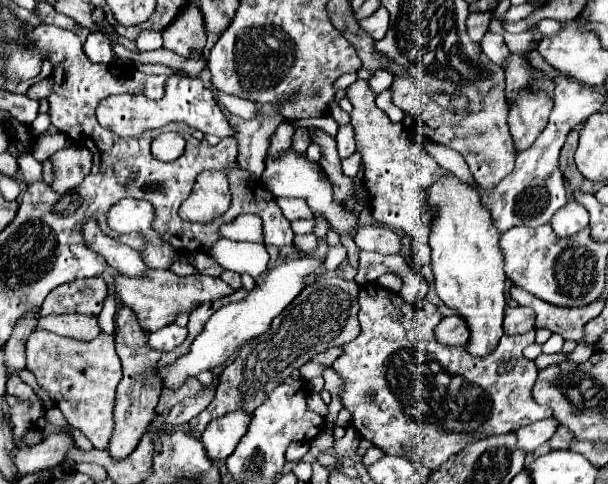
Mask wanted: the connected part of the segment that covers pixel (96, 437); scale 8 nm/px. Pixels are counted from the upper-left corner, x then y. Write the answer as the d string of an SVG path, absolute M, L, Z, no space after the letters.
M37 329L29 335L25 343L25 359L27 359L27 369L35 375L39 387L57 403L69 425L79 429L97 449L106 450L109 435L113 431L113 405L115 405L115 389L121 381L121 361L115 353L115 339L113 335L97 335L91 341L81 341L81 339L69 339L55 335L45 329Z

